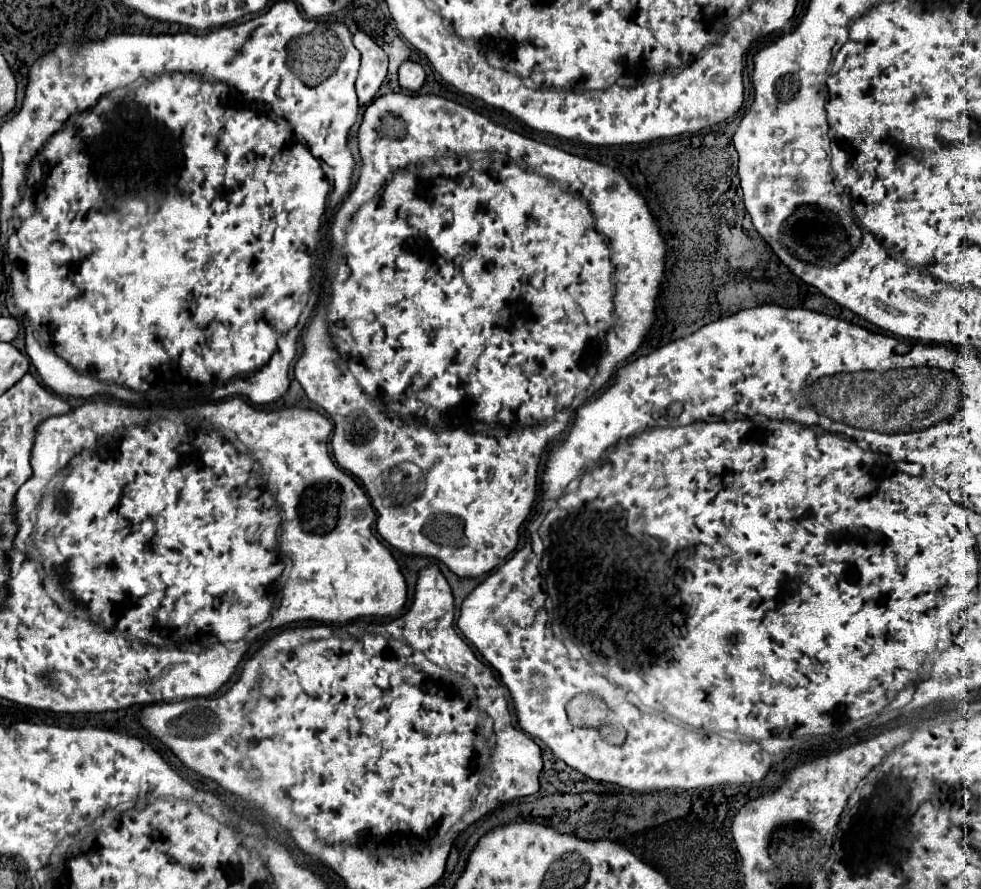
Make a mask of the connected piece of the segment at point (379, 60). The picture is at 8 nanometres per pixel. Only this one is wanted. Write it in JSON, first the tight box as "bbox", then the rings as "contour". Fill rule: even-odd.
{"bbox":[354,31,388,105],"contour":[[[362,31],[354,33],[354,45],[362,55],[362,65],[356,79],[356,93],[358,93],[358,103],[366,105],[374,99],[376,91],[380,89],[386,77],[388,55]]]}

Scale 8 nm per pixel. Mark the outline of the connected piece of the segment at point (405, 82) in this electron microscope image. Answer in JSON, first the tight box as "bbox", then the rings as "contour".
{"bbox":[398,61,424,91],"contour":[[[404,61],[398,71],[398,81],[408,91],[418,91],[424,83],[424,69],[416,61]]]}

